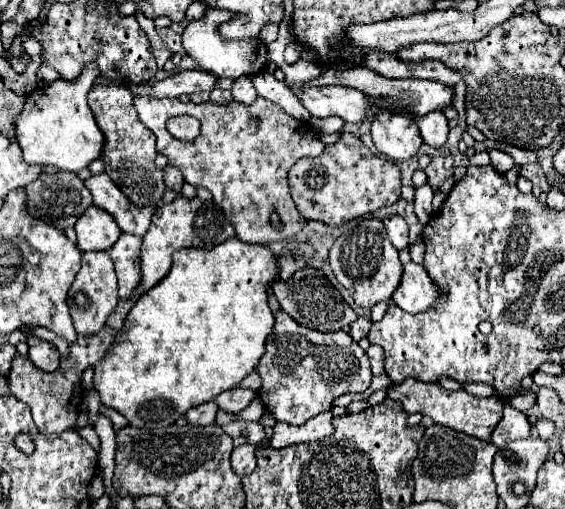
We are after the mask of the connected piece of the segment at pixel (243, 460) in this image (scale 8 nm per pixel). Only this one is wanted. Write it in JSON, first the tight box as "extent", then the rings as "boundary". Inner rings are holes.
{"extent":[231,438,270,477],"boundary":[[[270,438],[264,439],[259,445],[245,444],[235,447],[231,454],[231,467],[239,477],[249,475],[256,467],[255,449],[269,446]]]}

